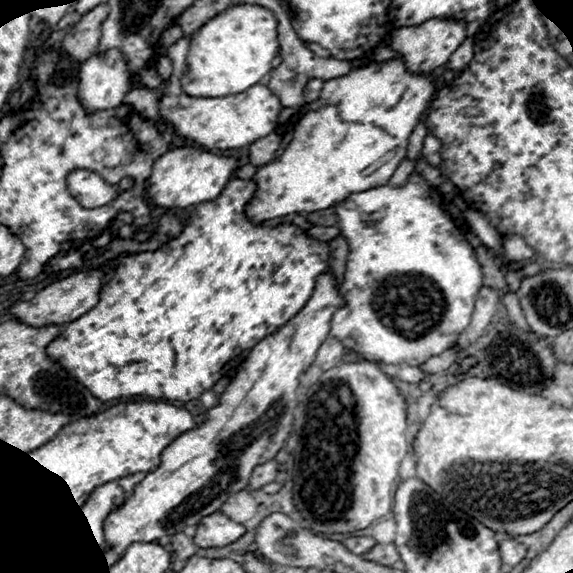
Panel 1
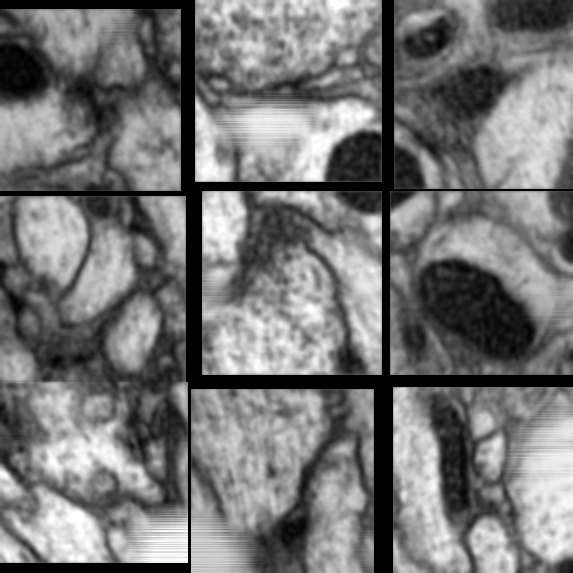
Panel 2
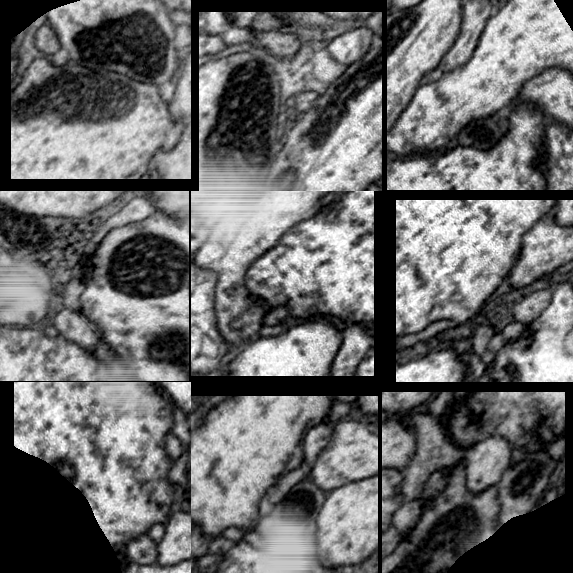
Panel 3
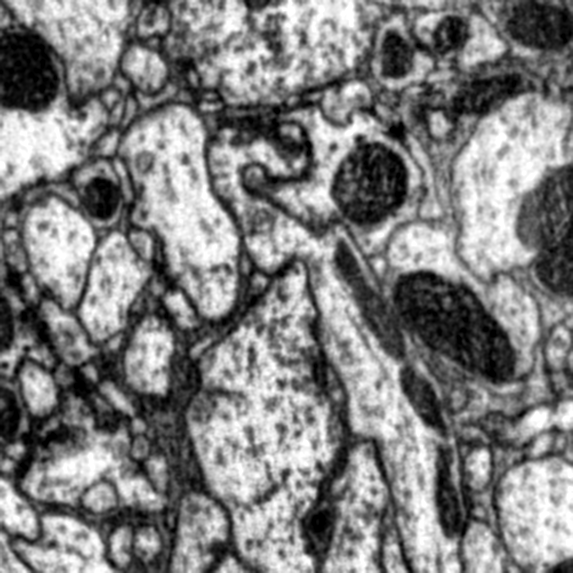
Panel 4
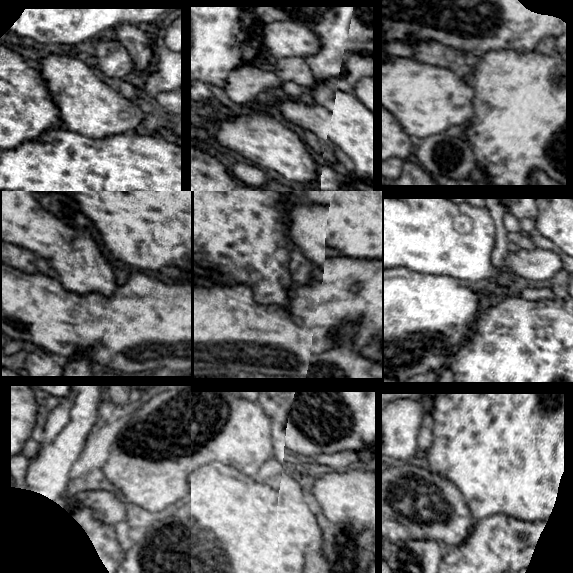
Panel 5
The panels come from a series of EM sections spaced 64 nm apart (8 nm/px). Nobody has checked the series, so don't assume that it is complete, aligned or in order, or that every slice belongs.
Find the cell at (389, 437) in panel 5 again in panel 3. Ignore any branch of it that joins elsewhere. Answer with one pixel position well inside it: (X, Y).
(73, 325)

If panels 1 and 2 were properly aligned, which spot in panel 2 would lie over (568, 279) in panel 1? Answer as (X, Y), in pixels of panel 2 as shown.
(402, 26)

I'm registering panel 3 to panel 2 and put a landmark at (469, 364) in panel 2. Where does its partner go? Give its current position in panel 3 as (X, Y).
(289, 109)

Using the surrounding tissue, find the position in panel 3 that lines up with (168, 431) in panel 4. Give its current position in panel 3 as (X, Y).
(490, 318)

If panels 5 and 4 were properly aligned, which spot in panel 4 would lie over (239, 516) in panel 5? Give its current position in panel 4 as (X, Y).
(493, 212)

